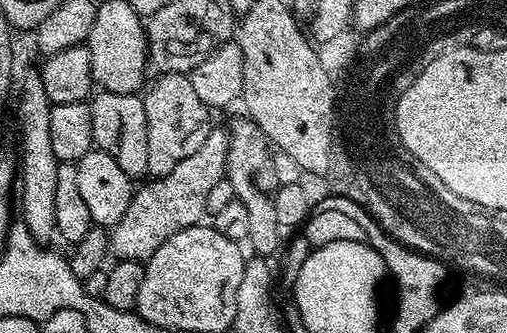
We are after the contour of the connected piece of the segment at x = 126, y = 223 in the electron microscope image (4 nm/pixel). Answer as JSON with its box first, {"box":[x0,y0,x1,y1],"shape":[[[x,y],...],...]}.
{"box":[108,125,228,261],"shape":[[[220,125],[213,126],[212,132],[202,141],[202,145],[191,157],[185,157],[177,167],[170,169],[170,173],[159,177],[152,177],[145,187],[137,186],[132,192],[130,206],[126,208],[126,213],[118,225],[110,229],[108,237],[108,246],[111,254],[117,260],[135,259],[137,261],[147,261],[158,249],[158,245],[166,245],[174,233],[182,233],[182,229],[197,226],[201,222],[200,218],[206,215],[206,196],[218,180],[225,178],[224,170],[226,169],[226,153],[228,152],[228,132]]]}

